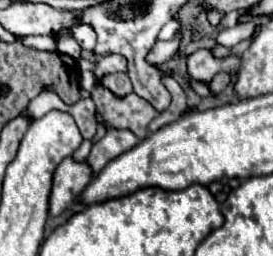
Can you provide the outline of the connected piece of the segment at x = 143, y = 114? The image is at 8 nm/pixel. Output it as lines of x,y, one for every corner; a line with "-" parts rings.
82,71
80,85
92,95
96,113
102,117
106,127
130,129
138,139
146,137
148,123
158,115
148,101
142,101
136,93
128,93
126,97
110,93
110,89
94,77
94,71

